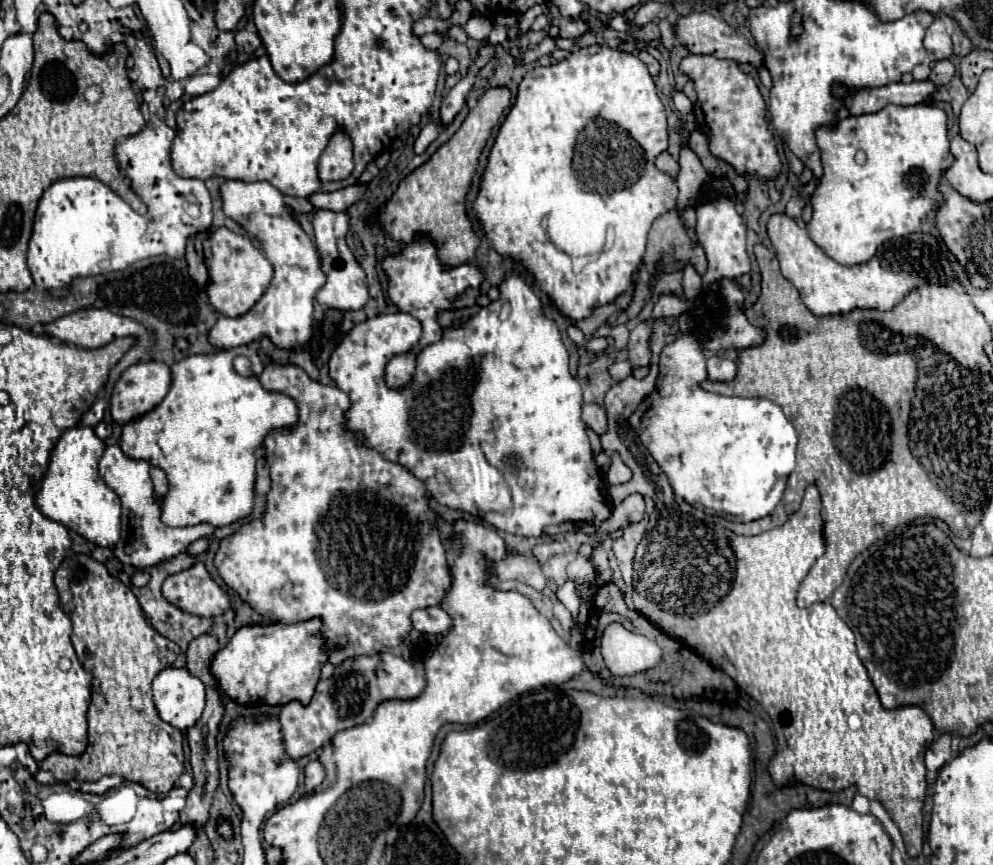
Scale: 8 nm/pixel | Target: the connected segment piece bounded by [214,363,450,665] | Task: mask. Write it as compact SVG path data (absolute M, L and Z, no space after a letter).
M270 363L264 373L260 375L260 383L268 391L278 391L288 395L290 399L296 401L298 407L298 421L290 429L274 429L264 437L264 447L266 447L266 461L270 465L270 479L272 487L266 495L266 511L260 519L250 521L248 525L242 525L234 535L224 537L220 541L220 547L214 557L214 567L218 569L220 577L228 587L234 589L234 593L250 605L254 611L258 611L266 623L300 623L308 619L322 619L322 637L328 641L330 647L342 647L342 649L326 649L328 651L328 661L332 665L340 665L344 659L354 657L354 655L376 655L380 647L396 647L404 641L404 637L412 631L410 615L414 609L424 609L438 605L450 585L450 571L448 571L448 561L446 561L446 547L440 539L436 519L432 509L428 507L428 493L424 489L424 483L412 477L406 469L400 465L384 459L378 451L362 445L358 441L358 435L350 429L346 429L346 411L350 409L350 399L346 393L332 385L320 385L318 381L312 381L302 369L294 365L276 365Z

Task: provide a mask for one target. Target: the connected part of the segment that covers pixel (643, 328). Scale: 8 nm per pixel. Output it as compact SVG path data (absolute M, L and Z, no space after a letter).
M640 323L630 331L628 339L628 359L632 367L646 367L650 363L650 349L648 349L648 339L652 333L650 323Z

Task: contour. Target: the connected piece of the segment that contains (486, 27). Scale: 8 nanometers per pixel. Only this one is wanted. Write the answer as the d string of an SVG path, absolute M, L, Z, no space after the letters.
M472 16L463 28L469 37L477 41L482 41L488 38L493 25L486 17Z

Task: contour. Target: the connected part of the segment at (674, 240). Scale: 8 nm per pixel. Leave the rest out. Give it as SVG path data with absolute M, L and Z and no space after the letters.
M672 209L672 211L664 213L664 215L660 215L660 217L652 223L652 229L650 229L650 233L648 233L646 253L644 253L644 267L640 269L640 277L638 277L638 285L636 285L636 291L634 291L634 299L632 299L630 307L618 315L618 323L626 323L628 319L636 317L636 315L640 313L640 309L644 307L644 303L650 299L648 277L650 277L650 273L652 273L652 265L654 265L658 259L664 259L664 263L682 261L682 263L688 263L688 265L692 265L692 267L698 263L698 243L692 243L692 241L690 241L688 229L684 227L678 209Z

